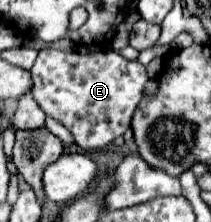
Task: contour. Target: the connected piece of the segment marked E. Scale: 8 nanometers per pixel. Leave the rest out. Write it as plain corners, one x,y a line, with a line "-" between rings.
44,49
38,53
38,59
32,67
32,95
38,107
58,123
62,123
74,137
74,143
84,151
98,151
110,145
116,137
124,135
130,129
134,109
142,99
144,85
148,81
146,67
138,61
128,61
120,53
106,49
96,53
66,53
56,49

